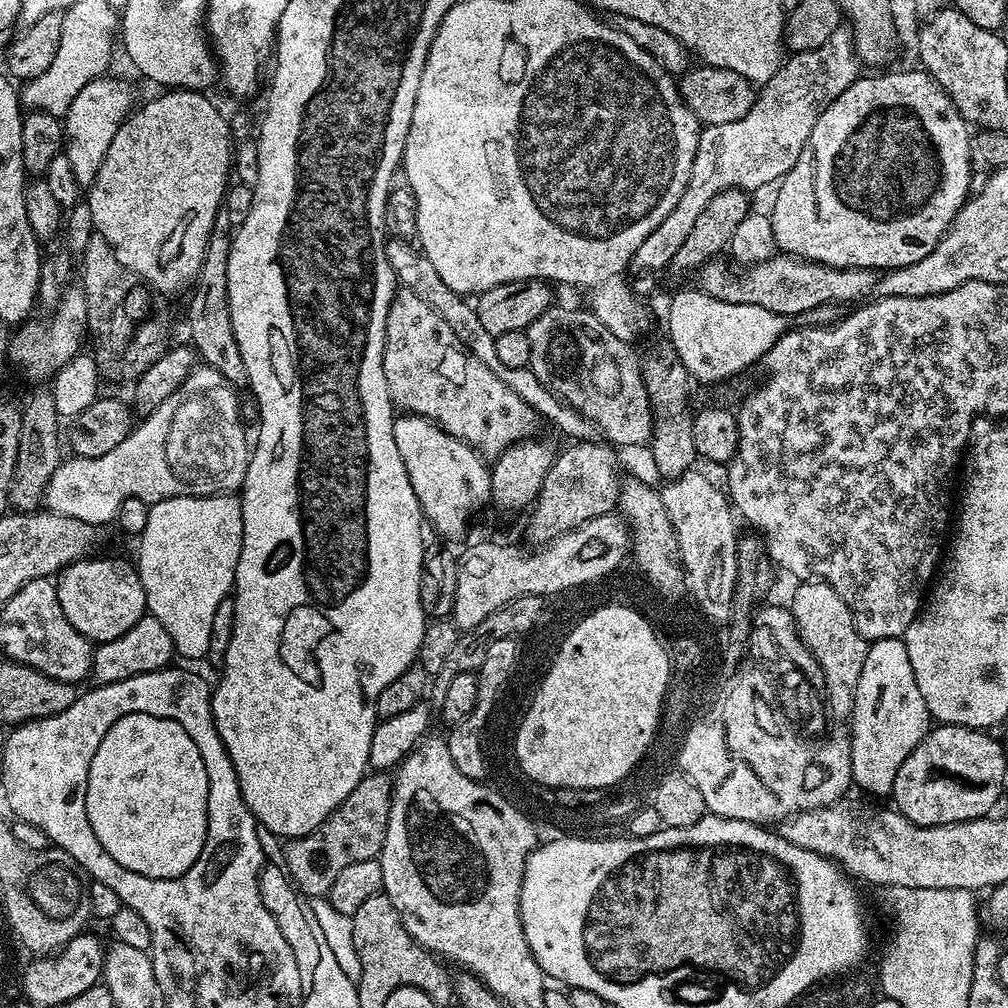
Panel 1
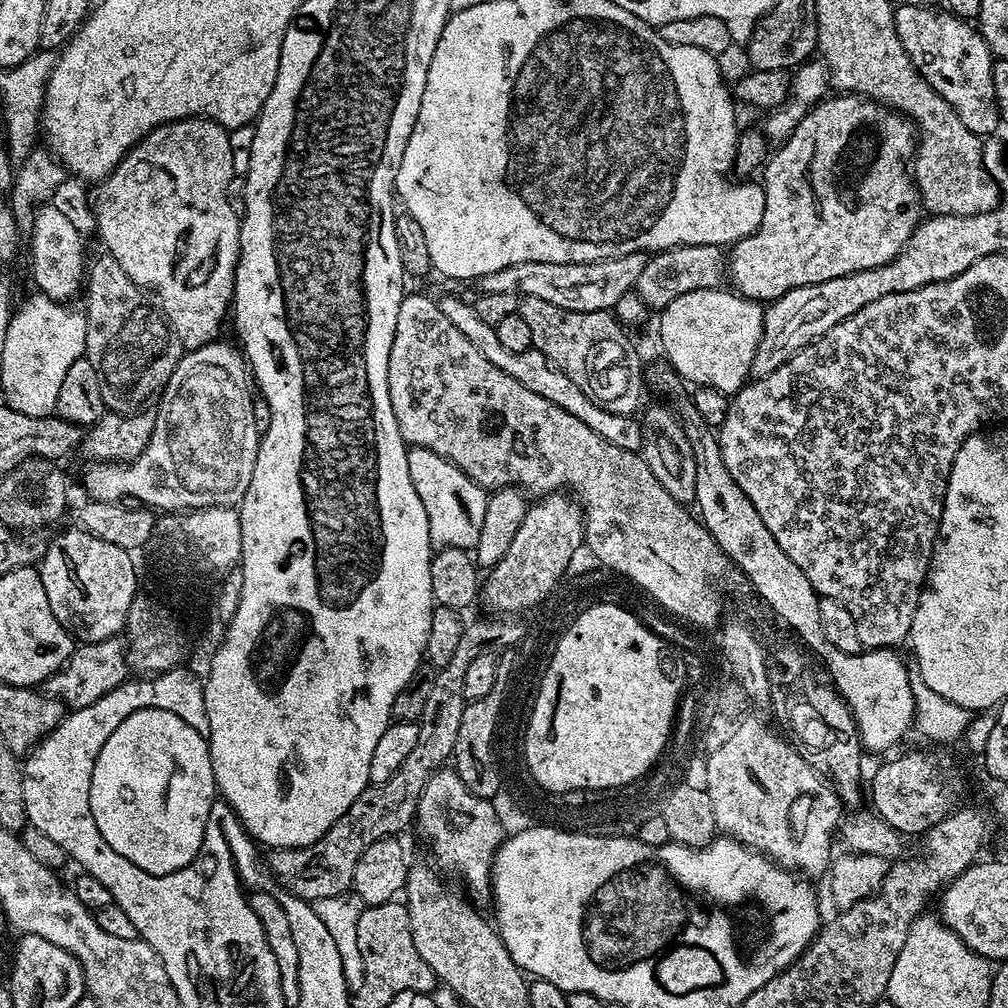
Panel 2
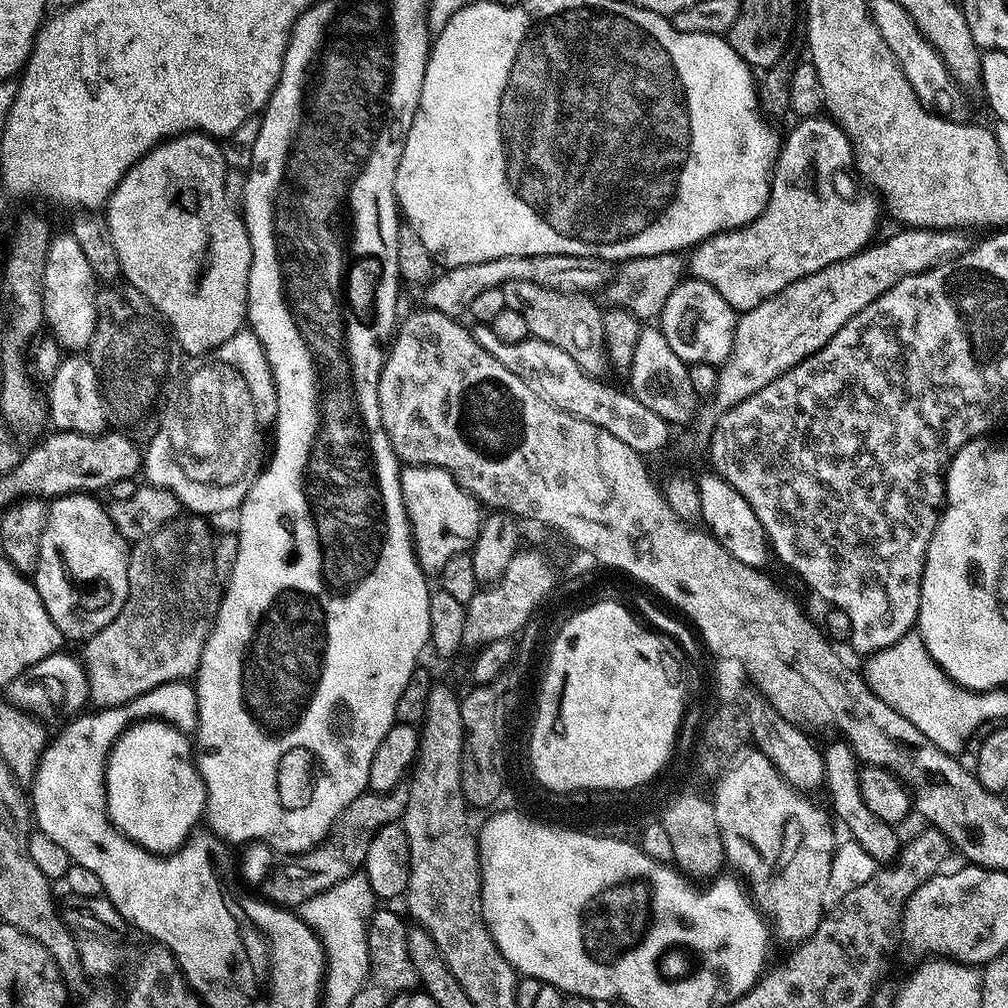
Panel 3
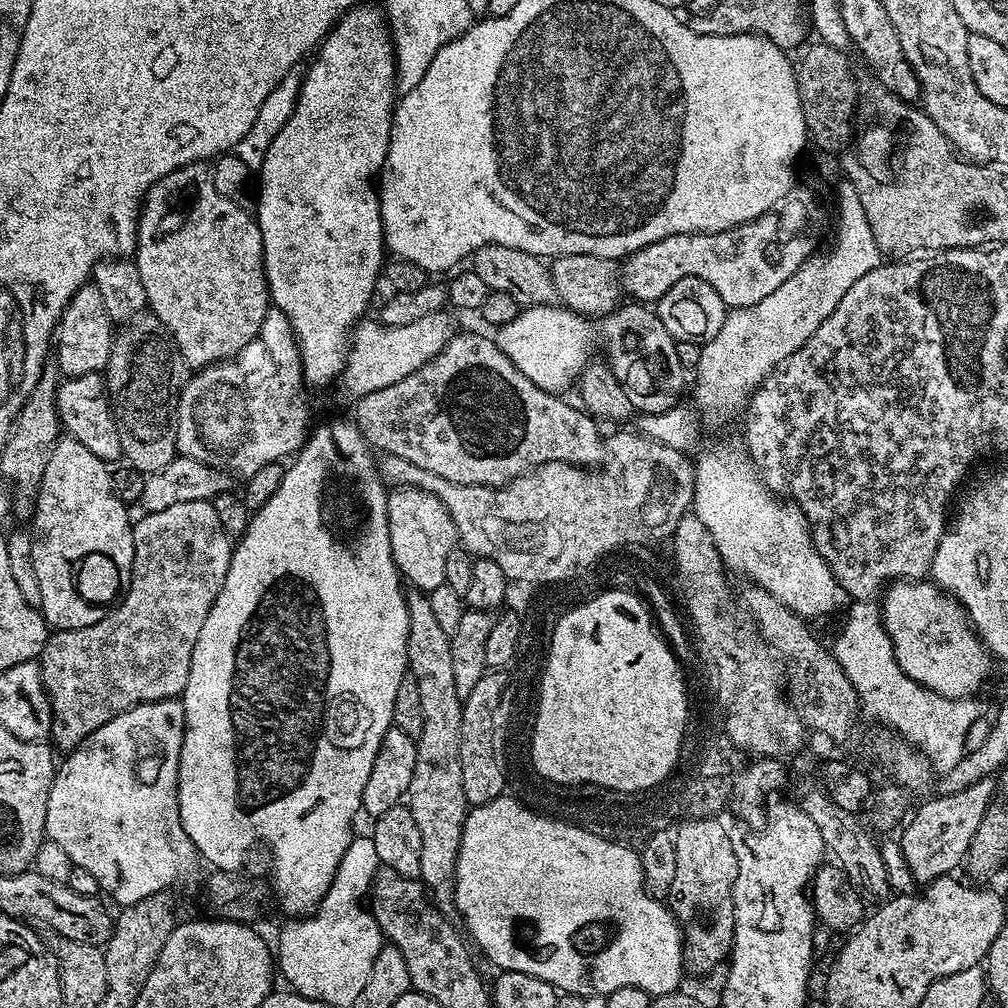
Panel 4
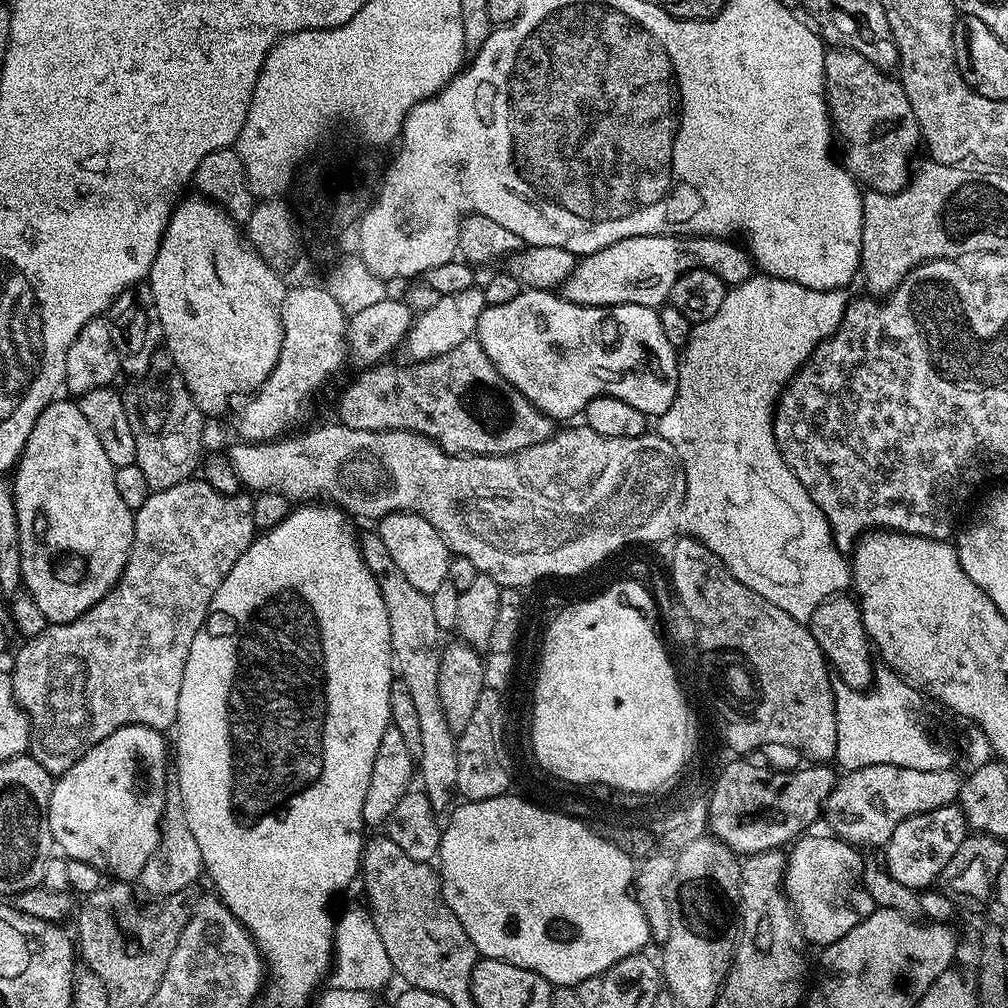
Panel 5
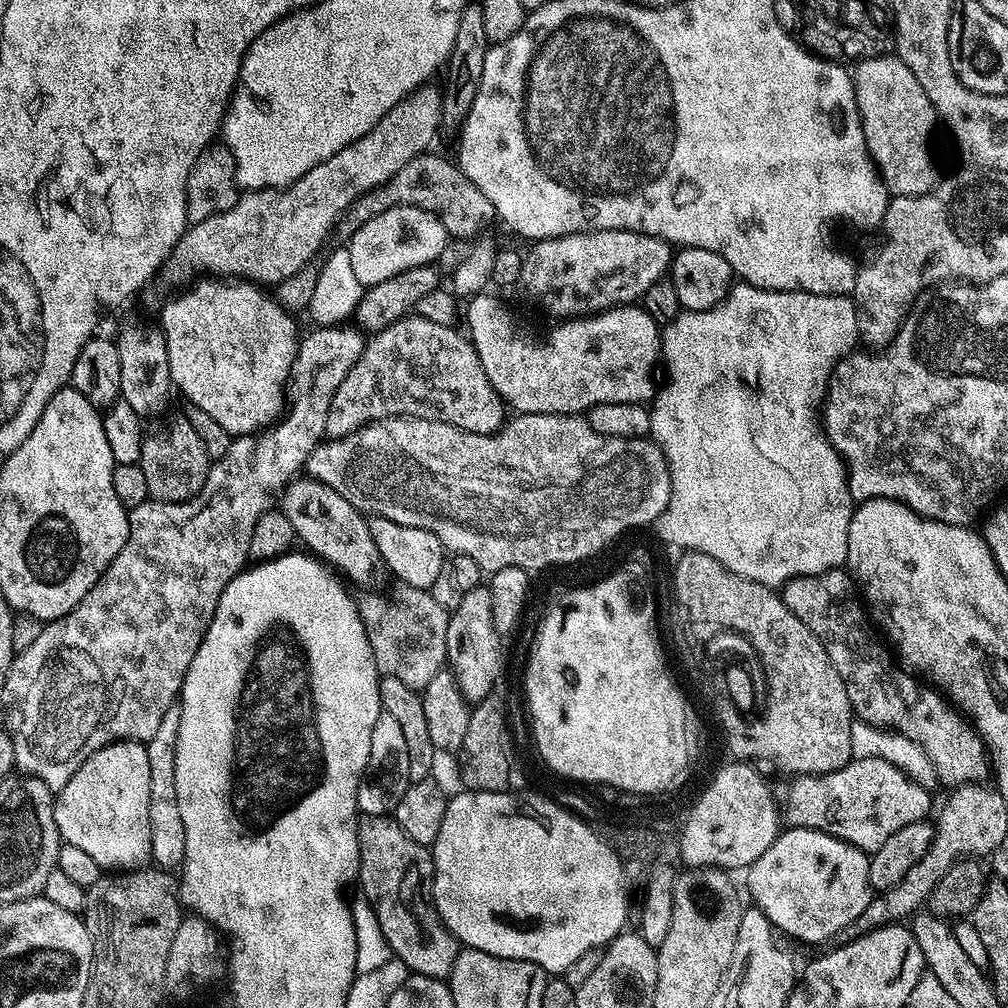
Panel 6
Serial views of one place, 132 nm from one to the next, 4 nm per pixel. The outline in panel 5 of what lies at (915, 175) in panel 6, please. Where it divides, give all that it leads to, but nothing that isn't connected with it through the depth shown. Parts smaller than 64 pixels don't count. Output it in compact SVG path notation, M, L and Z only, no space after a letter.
M847 50L825 51L824 78L834 132L839 143L844 143L844 167L865 189L882 194L903 190L910 179L908 163L916 152L916 143L922 140L904 85L862 54Z

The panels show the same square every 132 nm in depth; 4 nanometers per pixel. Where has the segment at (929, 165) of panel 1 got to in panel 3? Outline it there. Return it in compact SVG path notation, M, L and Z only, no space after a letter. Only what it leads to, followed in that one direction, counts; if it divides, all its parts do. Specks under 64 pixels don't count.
M801 119L800 125L788 137L783 137L780 154L772 170L768 204L763 212L749 224L743 224L741 228L734 228L730 232L720 232L691 249L691 275L714 286L714 290L718 290L718 294L722 294L725 302L737 313L749 312L803 276L850 258L855 252L869 247L873 239L871 236L876 228L878 197L875 192L858 183L853 172L852 143L846 134L835 120L820 119Z

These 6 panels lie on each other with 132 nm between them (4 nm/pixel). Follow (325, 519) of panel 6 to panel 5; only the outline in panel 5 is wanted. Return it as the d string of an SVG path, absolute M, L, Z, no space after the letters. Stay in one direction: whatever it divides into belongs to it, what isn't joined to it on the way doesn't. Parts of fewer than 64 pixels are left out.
M372 534L362 540L362 551L364 560L368 563L370 574L378 582L378 590L382 594L382 602L386 602L386 614L390 618L390 642L392 644L392 658L395 671L399 679L406 682L410 689L410 699L414 701L414 707L418 709L418 727L422 730L422 754L418 757L418 780L421 780L422 790L428 795L428 801L437 810L447 809L453 803L456 779L458 778L458 750L456 742L457 733L450 730L446 718L442 714L442 702L438 699L438 666L440 665L440 654L442 651L441 628L434 622L434 610L429 593L417 590L408 579L394 566L394 558L386 551L386 545L378 534Z

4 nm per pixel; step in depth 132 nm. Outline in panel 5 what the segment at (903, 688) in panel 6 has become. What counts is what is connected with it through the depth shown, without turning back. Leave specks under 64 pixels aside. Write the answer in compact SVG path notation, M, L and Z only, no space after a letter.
M841 594L832 596L829 600L823 600L812 616L808 617L806 623L811 628L818 646L824 652L824 657L828 659L831 671L843 684L864 690L873 683L873 653L870 649L868 631L865 630L860 617L860 605L851 595Z

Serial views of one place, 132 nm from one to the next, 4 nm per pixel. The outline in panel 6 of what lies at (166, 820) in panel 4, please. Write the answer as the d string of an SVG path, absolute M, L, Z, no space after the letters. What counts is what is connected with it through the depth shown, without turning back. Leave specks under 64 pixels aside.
M119 740L116 744L111 744L90 754L90 758L86 758L86 762L82 762L82 766L78 766L74 778L70 778L70 782L66 782L66 786L59 789L54 800L54 818L60 831L61 841L70 846L79 846L85 854L90 854L90 858L94 858L94 862L100 864L101 869L135 870L145 867L152 860L152 851L150 850L150 762L146 758L145 745L135 740Z

